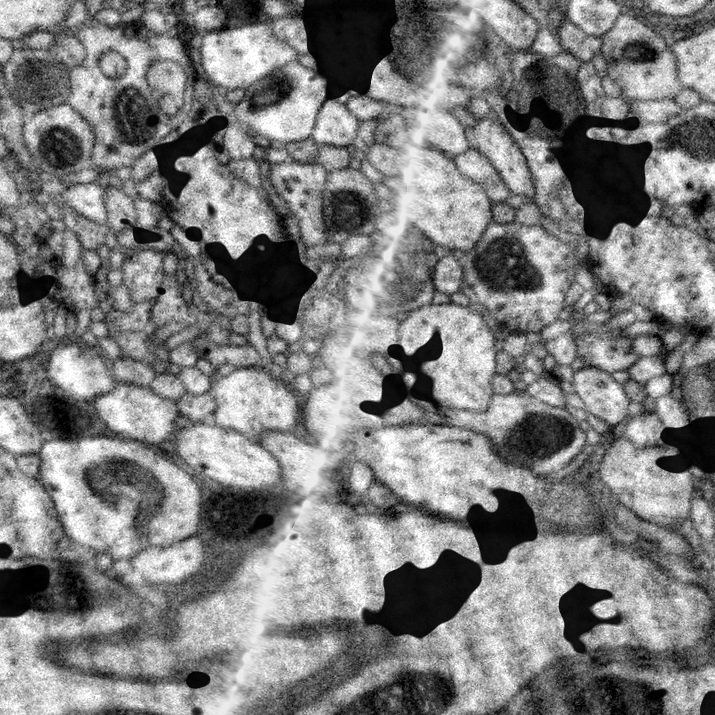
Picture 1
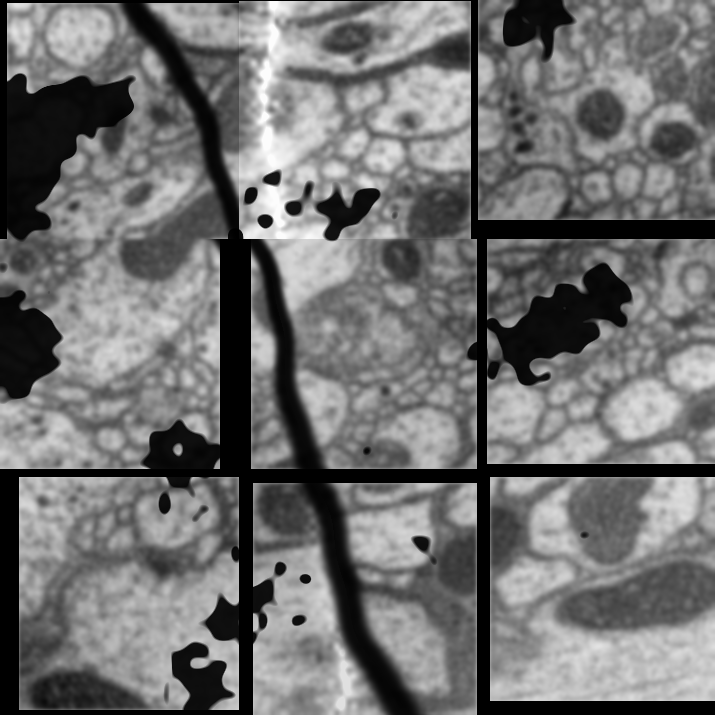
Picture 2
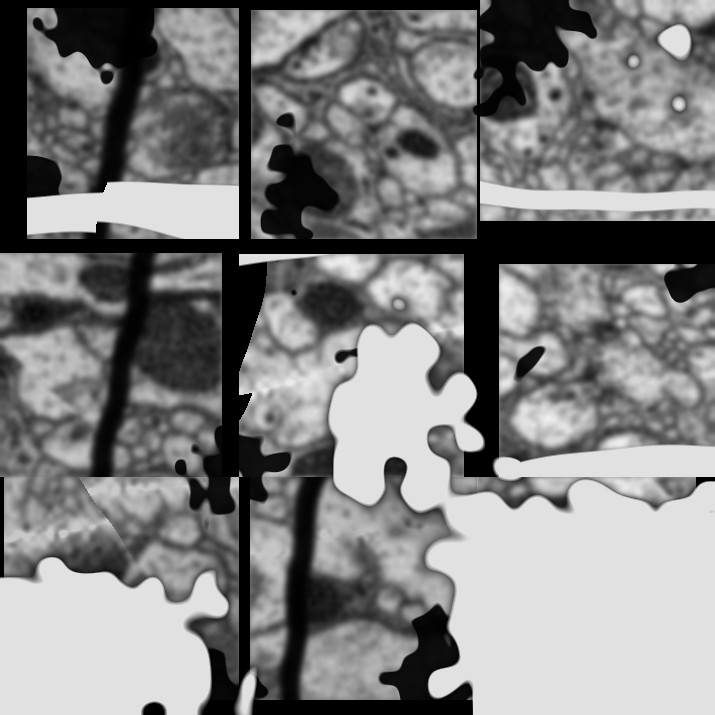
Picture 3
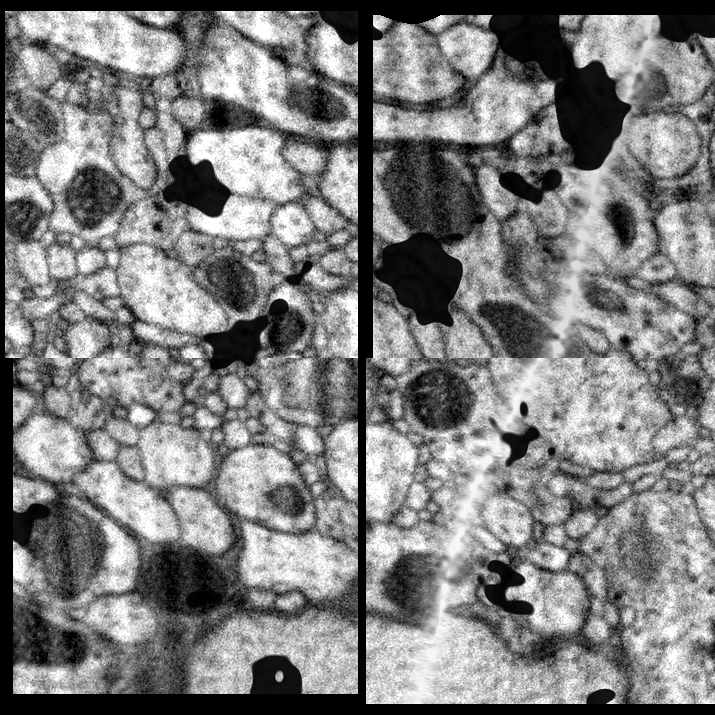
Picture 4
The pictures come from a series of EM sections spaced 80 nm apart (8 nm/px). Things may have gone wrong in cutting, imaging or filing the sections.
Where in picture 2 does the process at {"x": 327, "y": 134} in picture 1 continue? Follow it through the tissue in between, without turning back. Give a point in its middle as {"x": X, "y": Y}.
{"x": 386, "y": 155}

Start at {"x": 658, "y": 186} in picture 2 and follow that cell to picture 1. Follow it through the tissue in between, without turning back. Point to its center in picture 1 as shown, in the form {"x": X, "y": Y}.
{"x": 87, "y": 200}

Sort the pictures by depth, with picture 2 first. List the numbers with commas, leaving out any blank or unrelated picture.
2, 4, 3, 1

